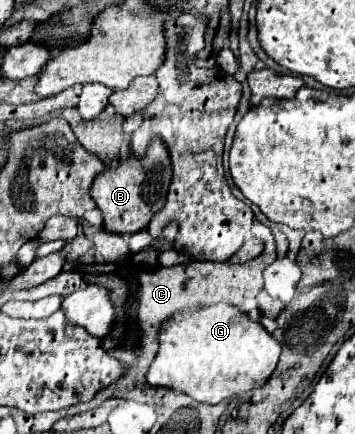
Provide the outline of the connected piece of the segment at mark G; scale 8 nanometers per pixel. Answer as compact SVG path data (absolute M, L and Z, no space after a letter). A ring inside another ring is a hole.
M227 303L213 305L211 309L197 309L197 311L189 309L189 311L177 313L173 319L169 319L163 325L159 333L159 341L161 341L159 353L147 373L149 385L181 391L193 397L195 401L209 403L209 405L215 405L233 395L263 387L273 375L273 371L277 369L279 357L281 357L281 345L277 343L277 339L271 333L267 333L267 329L261 323L251 321L245 313L241 313L237 307Z

